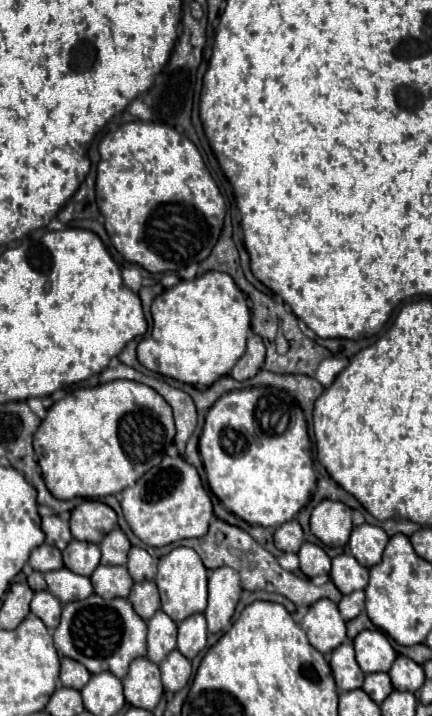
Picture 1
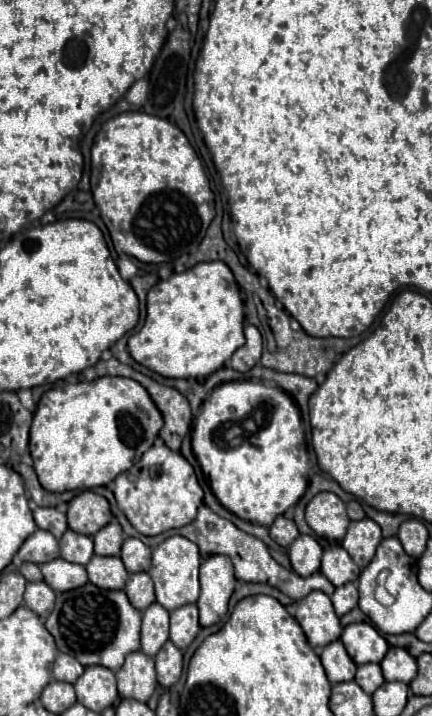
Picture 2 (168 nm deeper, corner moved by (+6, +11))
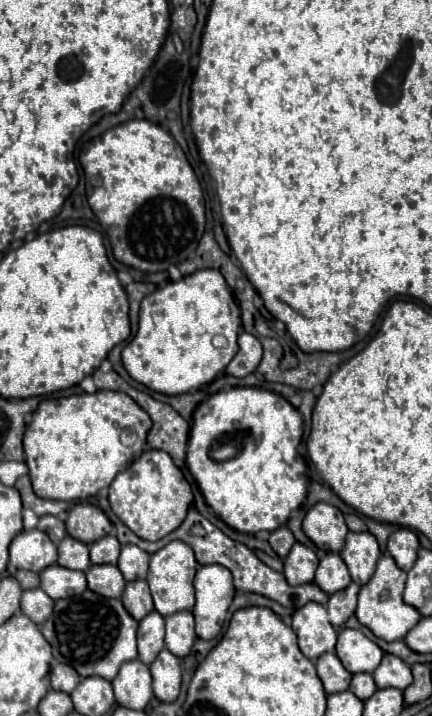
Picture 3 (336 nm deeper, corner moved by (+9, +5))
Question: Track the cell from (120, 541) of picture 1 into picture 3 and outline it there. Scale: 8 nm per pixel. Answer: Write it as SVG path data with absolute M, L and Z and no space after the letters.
M107 535L89 545L89 559L93 565L103 565L103 563L115 565L119 559L119 551L121 551L121 543L117 541L117 537Z

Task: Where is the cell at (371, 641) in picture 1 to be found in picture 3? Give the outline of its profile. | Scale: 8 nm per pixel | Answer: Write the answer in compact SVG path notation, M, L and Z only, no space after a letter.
M341 629L335 653L349 673L373 673L383 659L383 651L359 629Z

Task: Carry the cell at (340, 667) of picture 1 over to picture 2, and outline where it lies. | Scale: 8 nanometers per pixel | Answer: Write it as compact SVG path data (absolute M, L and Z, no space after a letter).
M332 641L330 645L326 645L320 657L330 683L342 683L342 681L354 679L356 663L346 653L346 647L342 645L342 641Z

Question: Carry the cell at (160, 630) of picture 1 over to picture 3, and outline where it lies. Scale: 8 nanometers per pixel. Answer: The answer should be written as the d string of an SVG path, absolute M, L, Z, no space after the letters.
M153 611L141 619L137 629L138 659L143 663L153 663L159 651L165 647L165 619Z

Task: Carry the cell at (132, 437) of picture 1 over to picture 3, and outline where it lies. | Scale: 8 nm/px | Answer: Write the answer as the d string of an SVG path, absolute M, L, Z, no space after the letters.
M97 391L93 395L83 393L59 399L43 399L37 411L33 413L33 421L29 423L23 439L25 465L29 467L29 477L35 495L43 499L61 499L61 501L87 499L97 495L101 489L111 485L111 481L119 471L127 469L143 453L149 429L151 429L149 415L125 393Z

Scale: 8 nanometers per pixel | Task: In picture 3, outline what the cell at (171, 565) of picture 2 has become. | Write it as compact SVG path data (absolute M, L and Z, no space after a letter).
M171 541L161 551L151 555L147 583L149 583L151 595L153 595L157 613L167 617L167 615L173 615L177 611L193 609L193 605L195 605L195 591L193 591L195 571L197 571L195 555L193 555L191 547L187 547L183 541Z

